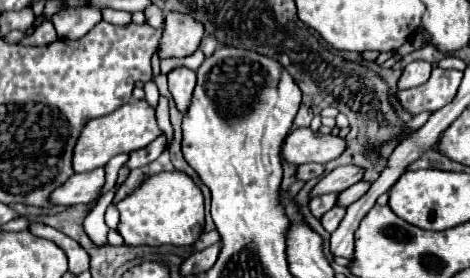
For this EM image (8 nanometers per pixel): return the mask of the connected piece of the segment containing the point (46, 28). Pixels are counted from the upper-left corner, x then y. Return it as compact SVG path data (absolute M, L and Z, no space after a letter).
M45 20L45 22L43 22L43 24L33 32L33 36L21 40L19 44L27 44L27 46L45 46L45 44L55 42L55 40L57 40L55 26L53 26L49 20Z

